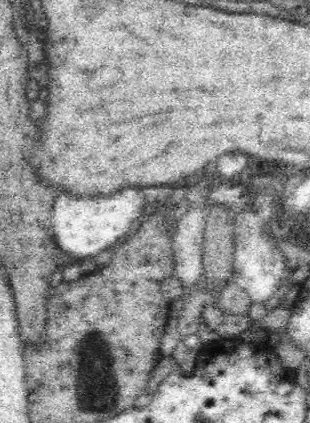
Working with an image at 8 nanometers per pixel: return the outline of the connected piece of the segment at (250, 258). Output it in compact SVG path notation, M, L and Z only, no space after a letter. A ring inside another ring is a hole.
M259 192L255 196L255 209L257 211L245 211L240 214L239 223L240 230L240 242L236 244L234 250L234 283L240 285L253 300L253 303L259 303L264 305L265 302L269 302L277 291L282 286L283 274L285 274L284 258L281 250L277 247L273 238L269 238L263 233L262 223L267 221L273 215L275 205L271 202L272 194L268 192Z

